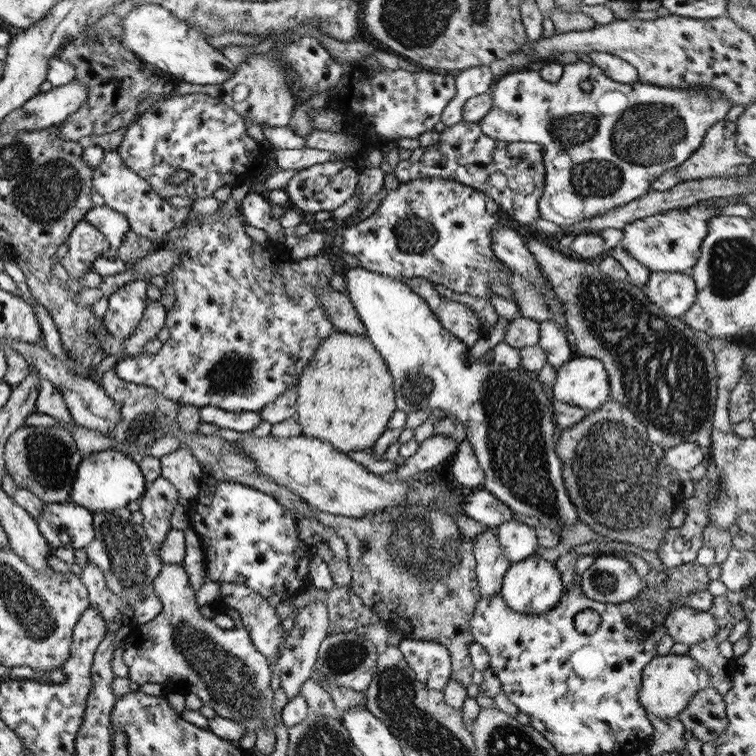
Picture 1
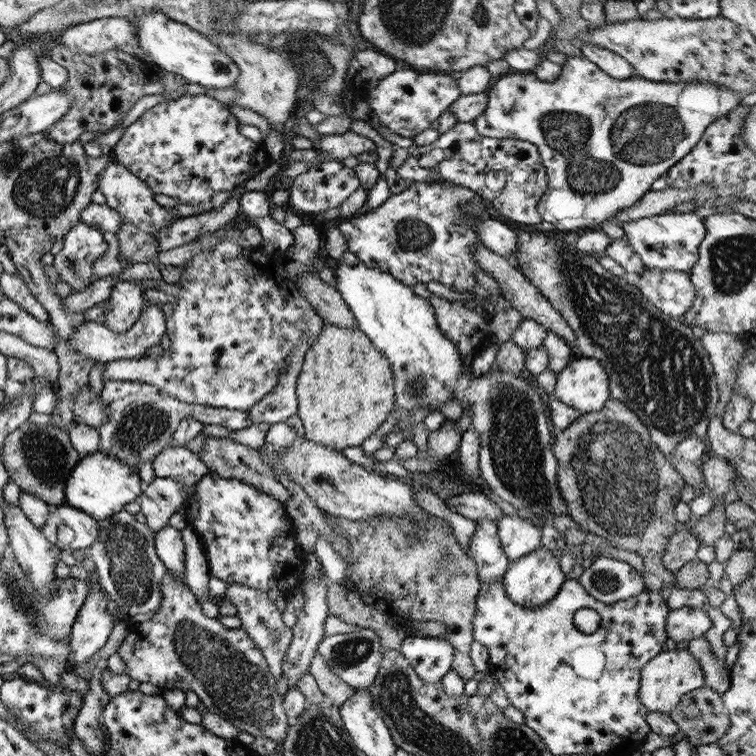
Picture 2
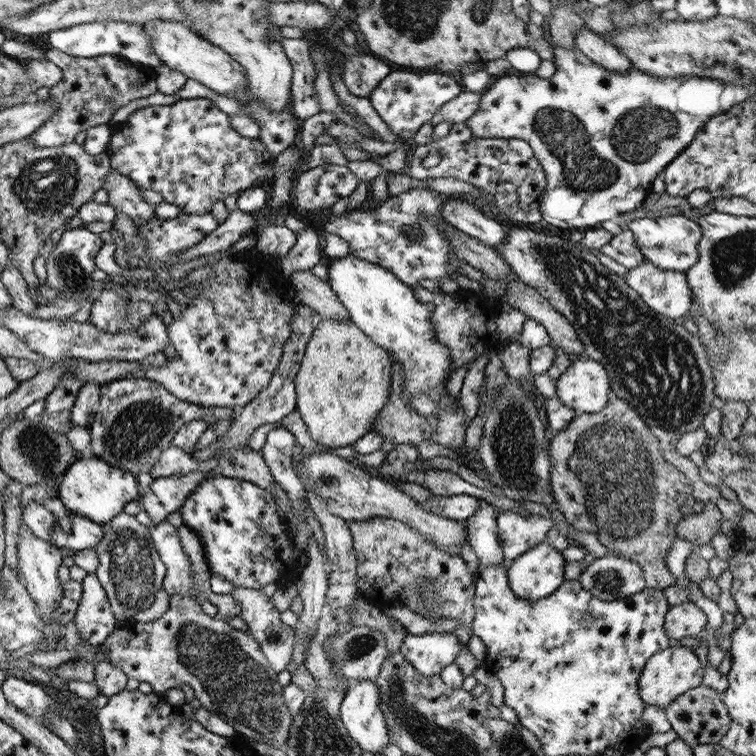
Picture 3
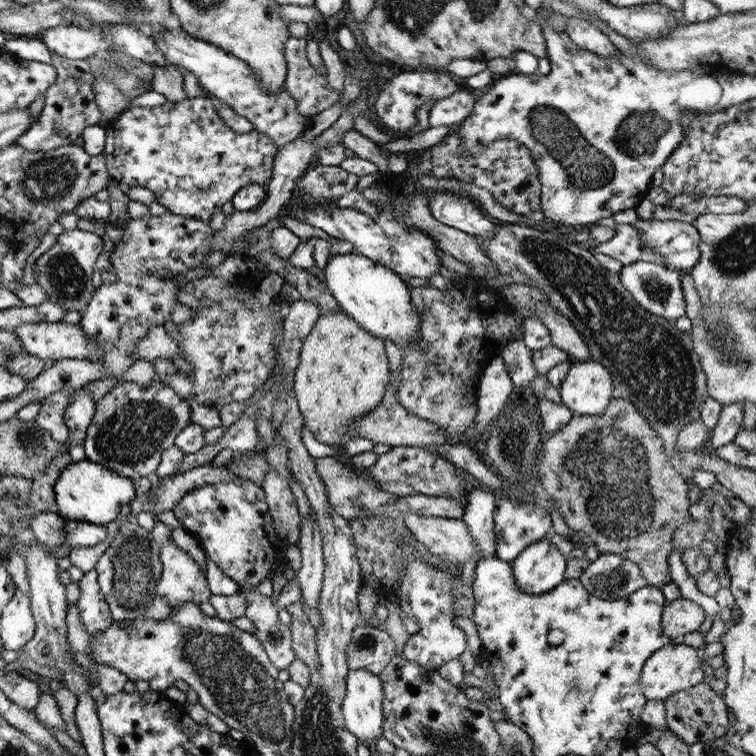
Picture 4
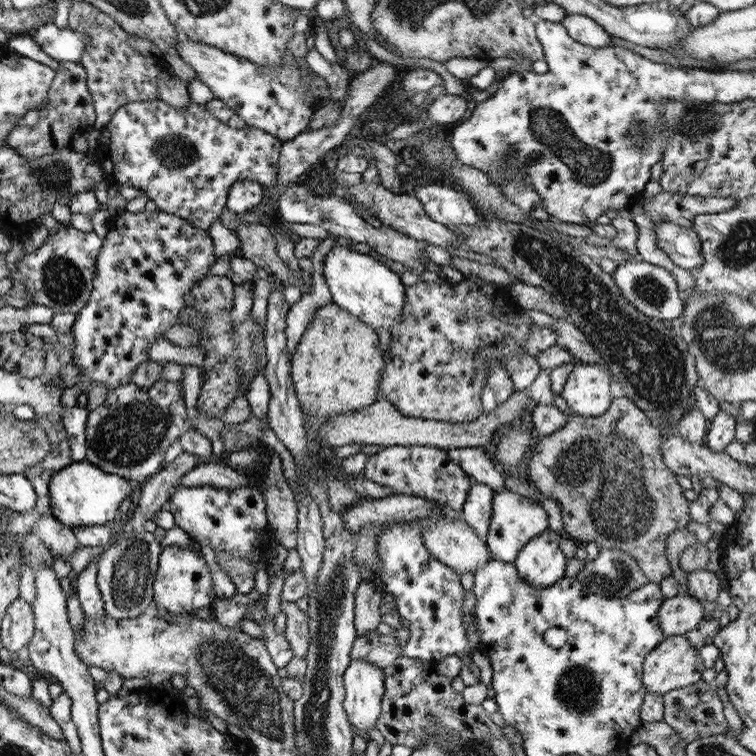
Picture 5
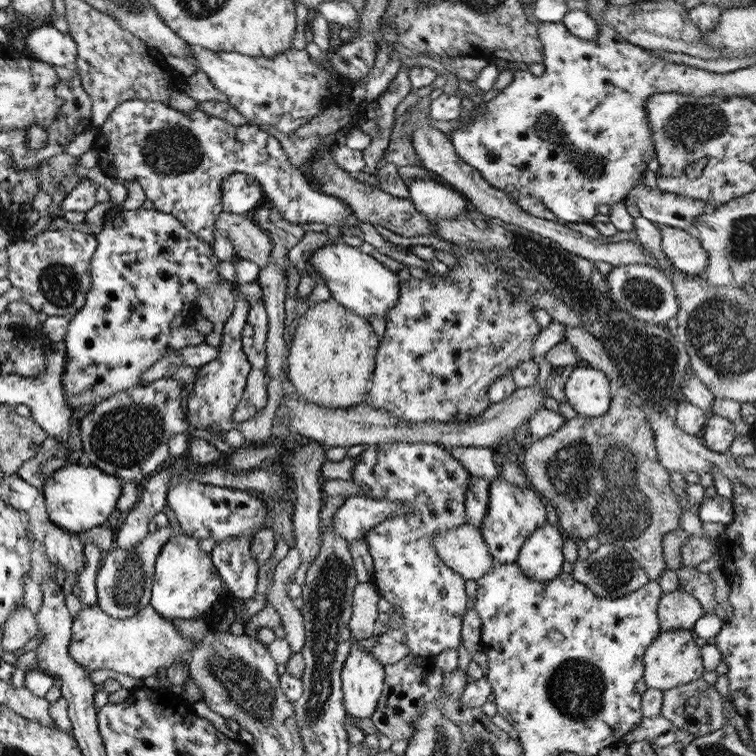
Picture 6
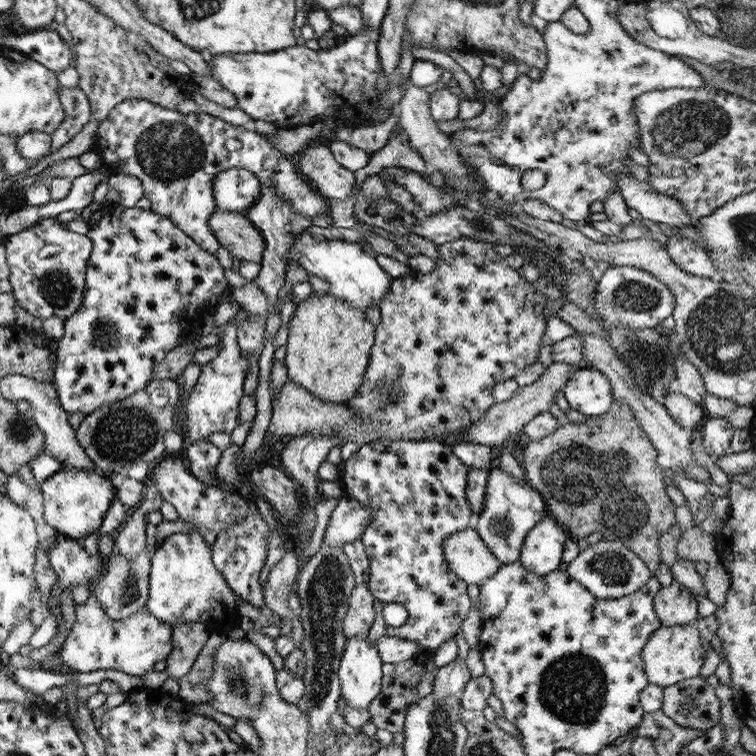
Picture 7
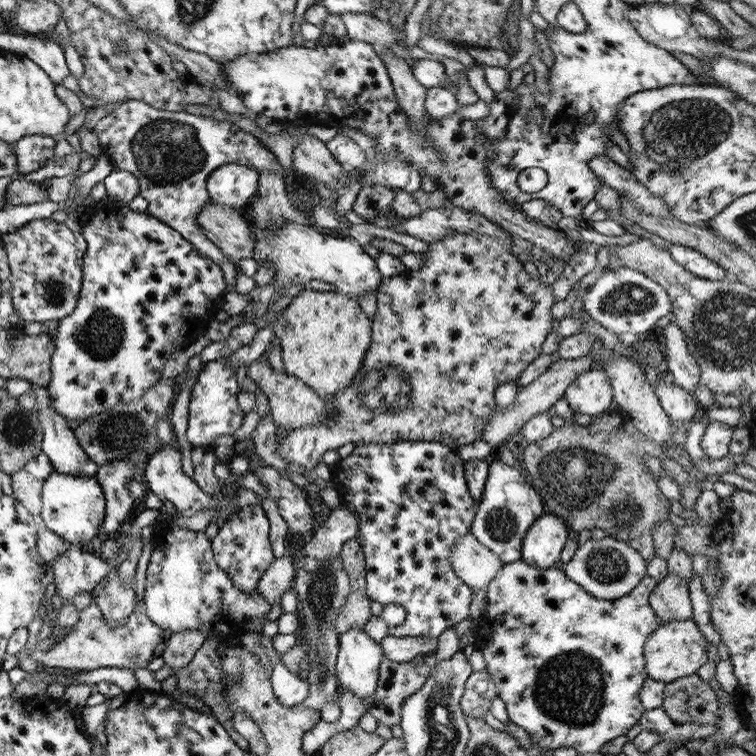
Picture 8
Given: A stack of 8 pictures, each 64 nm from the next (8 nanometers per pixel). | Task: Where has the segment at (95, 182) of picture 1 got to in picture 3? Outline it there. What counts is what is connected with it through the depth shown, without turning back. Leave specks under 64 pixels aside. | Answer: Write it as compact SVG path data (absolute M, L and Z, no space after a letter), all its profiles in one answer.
M111 168L108 171L103 189L108 194L107 203L114 208L115 212L125 213L135 226L146 223L149 219L157 219L153 215L155 206L143 201L138 193L138 189L143 190L143 188L138 188L132 180L116 170Z

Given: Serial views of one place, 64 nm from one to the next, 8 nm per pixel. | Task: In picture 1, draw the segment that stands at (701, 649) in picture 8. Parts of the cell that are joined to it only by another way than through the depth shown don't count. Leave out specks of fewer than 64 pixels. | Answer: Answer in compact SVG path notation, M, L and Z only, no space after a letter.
M688 653L656 655L642 668L638 701L641 708L645 709L646 716L676 719L691 695L697 690L709 687L709 681L709 673Z

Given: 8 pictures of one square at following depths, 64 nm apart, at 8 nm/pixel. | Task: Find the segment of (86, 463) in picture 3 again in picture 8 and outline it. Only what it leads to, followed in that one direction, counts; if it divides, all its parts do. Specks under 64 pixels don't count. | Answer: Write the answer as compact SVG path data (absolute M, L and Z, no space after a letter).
M49 473L42 481L40 497L40 517L45 528L68 544L80 547L99 534L104 519L105 499L101 485L96 482L94 476L83 478L70 474Z

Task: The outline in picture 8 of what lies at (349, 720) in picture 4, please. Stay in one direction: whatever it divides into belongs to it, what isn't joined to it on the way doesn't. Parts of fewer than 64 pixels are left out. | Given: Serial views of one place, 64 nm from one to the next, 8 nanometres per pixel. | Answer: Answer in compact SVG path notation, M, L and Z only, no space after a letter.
M358 623L339 633L335 659L339 689L352 692L361 702L364 696L372 696L383 657L380 644L368 637Z

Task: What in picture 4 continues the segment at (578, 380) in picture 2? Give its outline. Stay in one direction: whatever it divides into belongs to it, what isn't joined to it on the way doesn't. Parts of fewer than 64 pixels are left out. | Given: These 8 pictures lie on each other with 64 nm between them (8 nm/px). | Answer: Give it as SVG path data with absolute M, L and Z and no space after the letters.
M571 361L565 378L557 390L563 405L575 415L595 416L601 414L612 395L609 372L598 362Z

